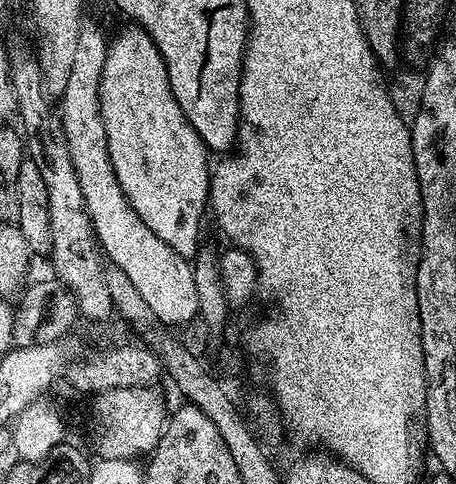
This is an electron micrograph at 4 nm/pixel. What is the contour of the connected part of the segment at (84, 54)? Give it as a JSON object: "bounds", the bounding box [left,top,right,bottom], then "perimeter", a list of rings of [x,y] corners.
{"bounds":[58,21,198,323],"perimeter":[[[88,21],[81,24],[69,82],[58,103],[60,125],[66,135],[75,174],[78,175],[103,256],[113,265],[118,261],[158,261],[158,267],[166,267],[166,301],[171,302],[165,305],[160,315],[161,320],[166,323],[193,322],[197,318],[198,291],[195,290],[191,262],[183,254],[170,248],[164,240],[158,239],[150,231],[150,227],[143,223],[133,205],[126,199],[125,192],[114,175],[113,164],[110,163],[105,123],[100,117],[100,83],[102,67],[108,57],[107,42],[107,36],[104,37],[94,24]]]}

